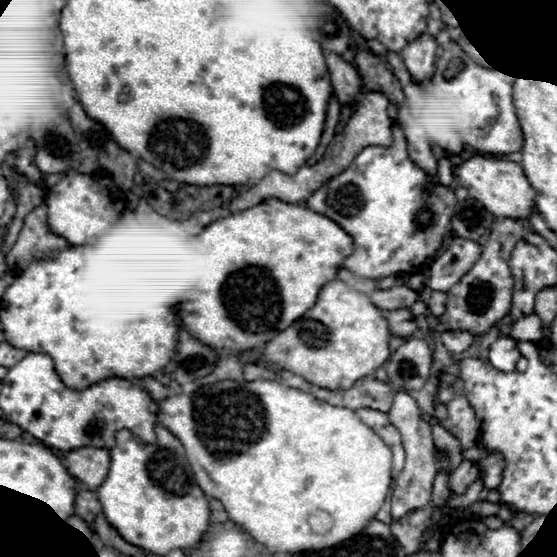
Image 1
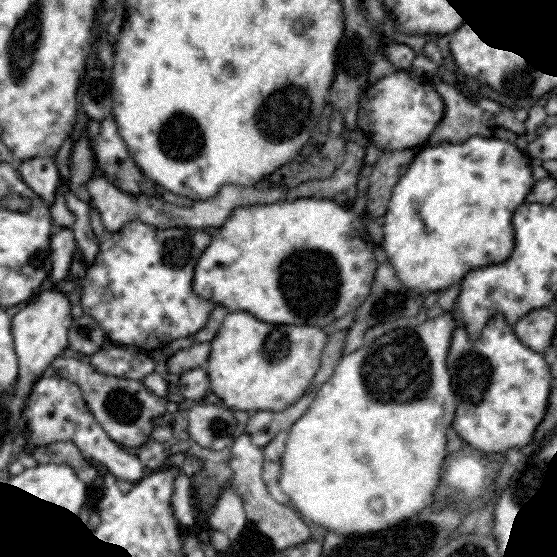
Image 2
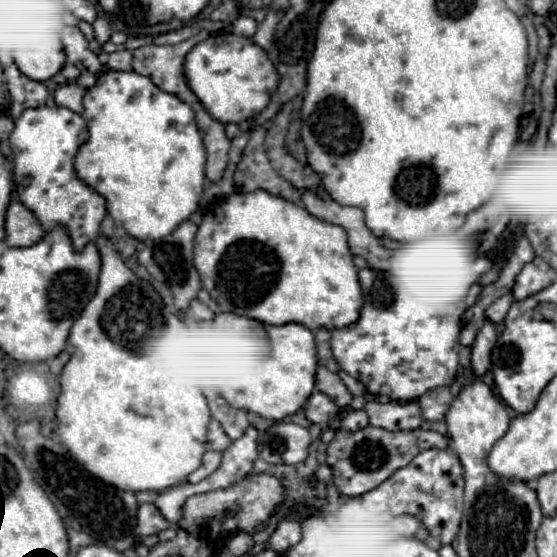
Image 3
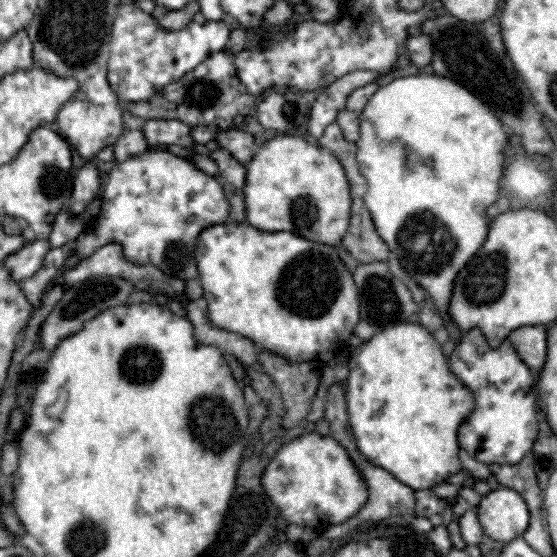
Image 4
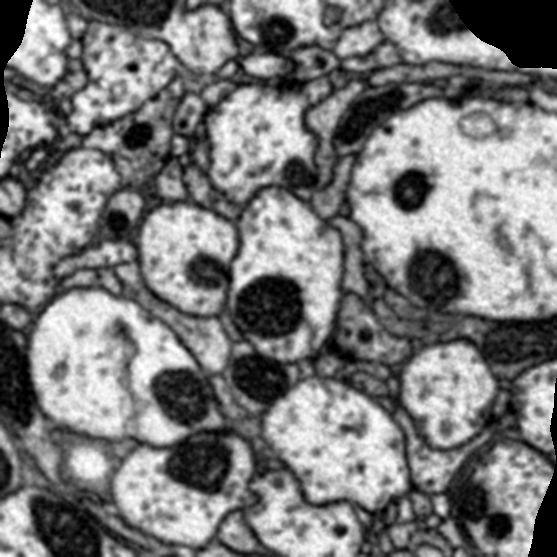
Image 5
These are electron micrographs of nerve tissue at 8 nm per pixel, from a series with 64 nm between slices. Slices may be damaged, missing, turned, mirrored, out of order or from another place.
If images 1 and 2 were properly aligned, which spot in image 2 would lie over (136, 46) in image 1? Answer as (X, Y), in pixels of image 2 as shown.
(268, 6)

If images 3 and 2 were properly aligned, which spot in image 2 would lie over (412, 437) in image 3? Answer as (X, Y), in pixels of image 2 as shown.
(94, 374)

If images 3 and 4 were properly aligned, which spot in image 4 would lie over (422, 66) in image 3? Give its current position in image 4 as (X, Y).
(123, 482)

